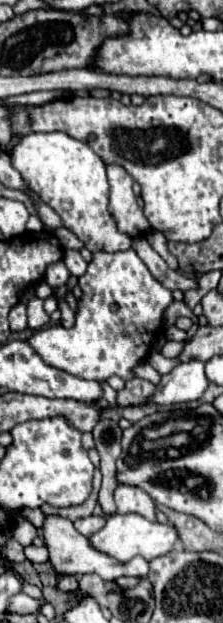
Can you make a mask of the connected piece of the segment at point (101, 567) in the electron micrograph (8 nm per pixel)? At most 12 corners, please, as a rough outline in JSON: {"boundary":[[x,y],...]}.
{"boundary":[[45,516],[51,568],[103,580],[147,576],[141,556],[121,564],[95,550],[71,520]]}

